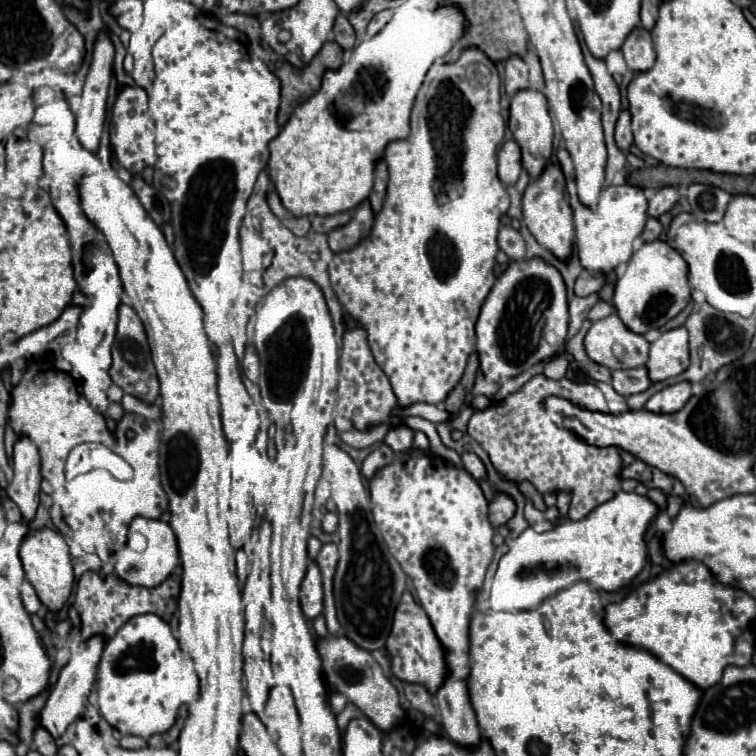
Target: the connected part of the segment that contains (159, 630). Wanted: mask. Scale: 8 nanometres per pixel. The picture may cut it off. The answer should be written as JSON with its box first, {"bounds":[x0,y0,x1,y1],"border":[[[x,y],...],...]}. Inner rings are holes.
{"bounds":[99,615,199,737],"border":[[[139,615],[127,621],[119,633],[105,645],[99,661],[99,711],[103,719],[115,727],[121,735],[151,737],[155,733],[165,733],[177,717],[183,703],[191,701],[199,693],[199,679],[195,677],[191,661],[185,661],[179,653],[179,643],[173,637],[169,625],[155,615]]]}

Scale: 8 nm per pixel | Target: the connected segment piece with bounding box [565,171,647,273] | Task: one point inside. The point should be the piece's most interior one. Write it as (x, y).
(605, 239)

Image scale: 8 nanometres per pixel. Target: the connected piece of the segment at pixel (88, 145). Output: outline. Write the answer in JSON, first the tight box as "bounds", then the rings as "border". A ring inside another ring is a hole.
{"bounds":[75,33,113,153],"border":[[[101,33],[97,43],[95,43],[95,51],[93,51],[93,61],[85,79],[85,89],[81,95],[81,107],[77,111],[75,117],[75,135],[79,139],[79,143],[89,151],[89,153],[97,153],[99,149],[99,141],[101,141],[101,133],[105,127],[105,119],[107,119],[107,97],[109,97],[109,85],[111,85],[111,65],[113,65],[113,43],[107,37],[107,33]]]}

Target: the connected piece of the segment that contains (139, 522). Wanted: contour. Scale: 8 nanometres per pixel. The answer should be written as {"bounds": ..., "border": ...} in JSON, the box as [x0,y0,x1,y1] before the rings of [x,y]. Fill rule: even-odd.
{"bounds":[115,517,179,587],"border":[[[135,517],[133,523],[129,525],[129,531],[143,533],[147,537],[147,549],[143,553],[137,551],[123,551],[119,561],[115,563],[115,571],[119,579],[131,583],[131,585],[143,585],[143,587],[157,587],[161,585],[169,573],[177,567],[179,563],[179,549],[177,549],[177,539],[169,523],[161,519],[145,519],[145,517]]]}

